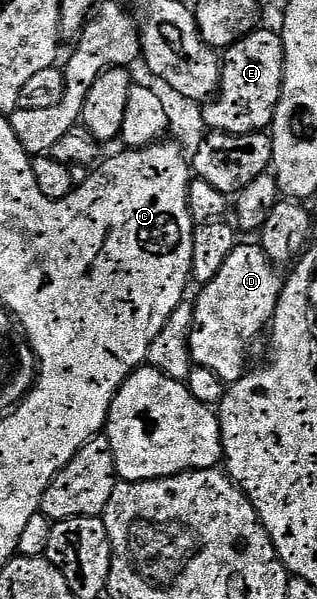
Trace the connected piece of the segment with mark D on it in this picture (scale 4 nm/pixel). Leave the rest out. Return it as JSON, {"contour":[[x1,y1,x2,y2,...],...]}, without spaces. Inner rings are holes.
{"contour":[[261,245,235,246,232,256,224,260,224,268,212,279,205,283,194,302,194,319,190,329,190,340,188,343,188,358,195,366,203,366,211,372,216,372,220,380,228,384,239,382,248,373,246,366,246,353,250,345,258,338,258,333,264,331,271,325,273,314,276,312,277,300,280,298,284,274,281,274,279,267,270,261,270,258,262,250]]}

